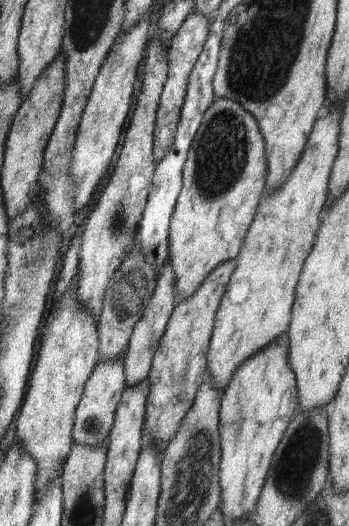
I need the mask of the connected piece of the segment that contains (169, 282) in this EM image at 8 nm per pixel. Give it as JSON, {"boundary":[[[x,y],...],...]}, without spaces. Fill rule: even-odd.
{"boundary":[[[168,261],[163,267],[158,278],[158,286],[151,301],[150,307],[144,312],[143,318],[136,324],[134,335],[130,340],[130,346],[125,354],[124,360],[126,364],[126,381],[128,387],[134,387],[147,381],[149,378],[149,370],[151,370],[151,362],[153,362],[153,354],[158,351],[163,336],[166,335],[168,324],[174,308],[177,305],[177,276],[174,268]]]}

